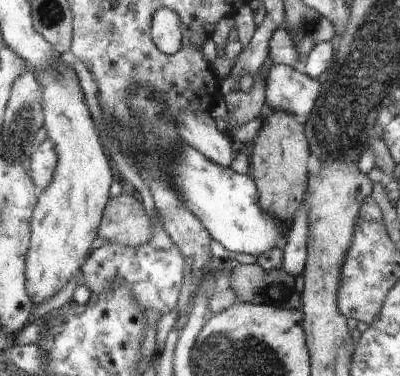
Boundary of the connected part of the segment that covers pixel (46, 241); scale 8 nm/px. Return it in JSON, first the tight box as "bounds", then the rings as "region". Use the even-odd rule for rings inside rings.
{"bounds":[26,68,115,306],"region":[[[73,68],[64,69],[59,77],[50,69],[34,71],[42,90],[42,109],[44,125],[48,138],[56,148],[58,165],[55,169],[51,184],[36,197],[32,219],[30,220],[30,245],[26,256],[26,287],[27,294],[33,298],[35,306],[55,296],[69,280],[73,280],[80,272],[80,268],[91,254],[91,244],[98,237],[98,226],[107,201],[110,199],[110,186],[115,180],[111,175],[109,154],[102,146],[98,129],[93,124],[89,109],[85,104],[84,94],[79,85]]]}

